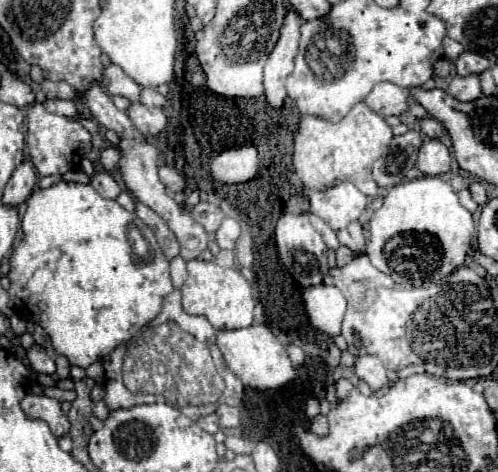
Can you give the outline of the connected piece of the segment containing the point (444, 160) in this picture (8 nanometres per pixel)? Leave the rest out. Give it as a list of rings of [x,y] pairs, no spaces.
[[[429,140],[423,142],[423,146],[419,148],[417,154],[417,168],[427,174],[427,176],[439,176],[449,172],[449,164],[451,164],[451,156],[445,144],[441,144],[439,140]]]

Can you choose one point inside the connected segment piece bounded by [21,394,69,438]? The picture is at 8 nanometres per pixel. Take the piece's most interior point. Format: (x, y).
(36, 407)

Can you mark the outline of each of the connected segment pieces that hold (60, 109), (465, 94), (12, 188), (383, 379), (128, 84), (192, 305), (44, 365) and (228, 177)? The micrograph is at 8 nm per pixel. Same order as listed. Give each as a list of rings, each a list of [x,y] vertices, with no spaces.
[[[45,100],[45,106],[53,114],[61,114],[65,118],[79,118],[79,110],[77,110],[75,102],[71,102],[71,100]]]
[[[455,76],[455,78],[449,82],[447,94],[453,96],[455,100],[459,100],[459,102],[471,102],[471,100],[477,100],[477,98],[481,96],[479,76],[467,76],[467,78]]]
[[[23,162],[11,176],[11,180],[5,186],[5,192],[1,196],[3,206],[19,206],[23,204],[29,194],[33,192],[33,186],[37,182],[37,174],[31,162]]]
[[[359,356],[355,362],[355,374],[365,380],[373,392],[381,390],[389,382],[387,368],[377,356]]]
[[[109,64],[103,72],[103,78],[101,78],[101,84],[105,86],[107,94],[109,96],[123,96],[131,102],[137,102],[139,100],[139,84],[135,80],[131,80],[119,66],[115,64]]]
[[[235,246],[233,250],[221,250],[213,256],[209,248],[201,252],[199,257],[187,262],[187,274],[189,278],[181,286],[183,292],[183,310],[187,314],[199,314],[205,316],[215,330],[235,330],[235,328],[247,328],[253,322],[253,284],[256,277],[251,268],[241,268]]]
[[[33,344],[31,350],[27,352],[27,360],[31,368],[39,374],[55,374],[55,362],[45,354],[45,350],[39,344]]]
[[[239,146],[217,152],[211,158],[211,174],[215,180],[225,184],[241,184],[259,176],[259,152],[255,146]]]

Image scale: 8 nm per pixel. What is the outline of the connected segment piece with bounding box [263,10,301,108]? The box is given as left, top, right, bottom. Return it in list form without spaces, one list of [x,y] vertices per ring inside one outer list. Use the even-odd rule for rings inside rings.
[[[289,10],[283,18],[283,26],[279,30],[279,40],[265,64],[265,76],[263,76],[265,96],[273,108],[281,108],[283,100],[287,96],[285,78],[293,72],[293,58],[297,56],[299,36],[301,36],[299,26],[301,26],[299,12]]]

